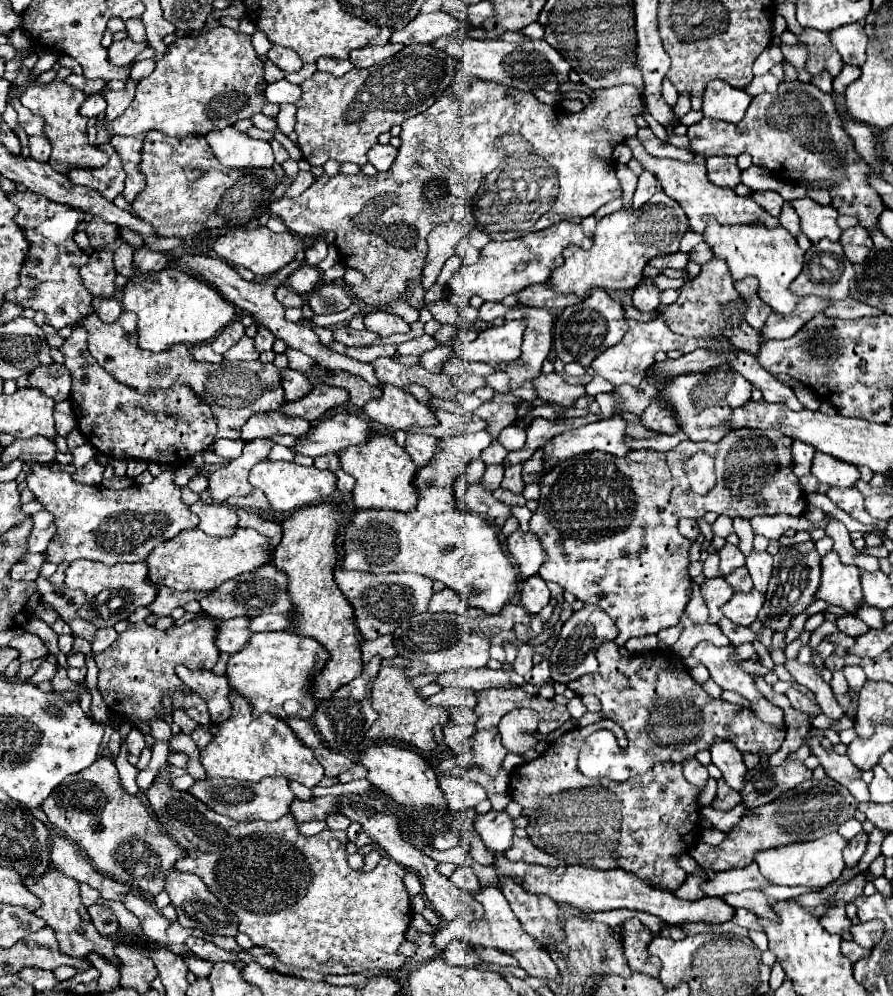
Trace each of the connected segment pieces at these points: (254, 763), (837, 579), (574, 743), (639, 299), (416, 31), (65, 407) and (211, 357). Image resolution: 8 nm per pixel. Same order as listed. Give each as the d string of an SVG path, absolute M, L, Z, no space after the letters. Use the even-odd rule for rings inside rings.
M232 691L230 703L232 717L220 725L220 735L200 751L200 763L208 777L232 777L248 783L258 783L264 777L286 777L288 781L298 781L310 789L320 783L324 769L318 765L314 753L290 733L282 719L268 713L254 717L248 701Z
M834 551L822 559L822 585L816 599L838 605L848 613L856 613L864 605L860 587L860 569L844 565Z
M604 719L588 727L566 731L550 743L538 759L512 769L508 791L510 797L522 805L522 815L528 817L528 837L514 837L512 847L504 855L510 861L538 863L546 867L570 863L602 871L624 869L650 885L674 891L686 879L686 871L676 867L676 859L690 851L696 841L700 823L696 797L700 789L686 781L680 763L654 765L654 769L644 775L630 777L622 783L584 777L578 769L578 751L596 729L610 729L618 743L626 745L624 729L614 721ZM616 817L620 817L618 845Z
M644 281L632 295L632 305L638 309L638 311L656 311L658 305L660 305L660 291L650 283L650 281Z
M426 13L426 15L418 15L416 19L412 19L404 29L396 31L392 35L392 43L402 43L402 45L410 45L410 43L434 43L438 37L444 35L452 35L458 29L472 29L470 23L466 21L458 21L456 17L448 15L448 13Z
M68 401L56 403L56 407L54 407L54 419L56 419L56 431L62 437L66 437L76 427L76 417L74 417L72 407L70 407Z
M210 343L190 347L190 355L192 355L196 361L210 361L210 363L220 363L220 361L222 361L222 355L214 353L212 347L210 347Z

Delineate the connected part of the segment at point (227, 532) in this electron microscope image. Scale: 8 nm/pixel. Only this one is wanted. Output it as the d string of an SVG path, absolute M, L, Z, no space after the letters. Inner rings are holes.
M194 503L192 507L192 513L196 513L200 517L200 523L198 527L208 533L208 535L214 535L214 537L230 537L236 527L238 527L238 515L236 515L236 509L234 507L228 507L224 503Z

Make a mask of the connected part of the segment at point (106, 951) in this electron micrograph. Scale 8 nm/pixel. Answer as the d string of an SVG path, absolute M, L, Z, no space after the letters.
M50 871L50 873L46 873L46 877L42 877L42 881L36 881L36 883L30 881L28 889L30 889L36 897L42 899L44 905L42 905L42 909L38 909L36 915L42 917L48 927L54 929L56 939L58 939L58 947L60 947L60 951L62 951L64 955L78 957L78 959L88 959L90 953L98 953L98 955L104 957L106 961L118 963L118 957L114 955L112 939L102 937L102 935L94 929L94 925L92 925L88 913L86 913L86 909L84 909L84 905L82 905L82 901L80 901L78 883L76 883L74 879L66 877L66 875L60 873L60 871Z

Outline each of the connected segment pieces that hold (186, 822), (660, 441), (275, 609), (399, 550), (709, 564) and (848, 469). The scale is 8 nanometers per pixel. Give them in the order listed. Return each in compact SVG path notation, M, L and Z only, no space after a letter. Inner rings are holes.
M164 773L158 775L148 791L148 801L164 831L186 851L186 859L176 861L174 869L198 875L218 901L238 917L238 931L246 933L254 945L274 951L286 967L344 975L368 969L396 971L406 961L402 955L396 955L410 925L410 897L402 883L402 877L408 873L406 867L382 857L370 873L358 873L348 865L344 849L346 831L324 829L314 837L304 837L290 815L272 823L236 823L230 817L206 809L190 793L172 789Z
M676 433L676 435L666 435L666 437L658 437L658 439L632 439L626 437L626 445L630 445L630 449L654 449L654 451L670 451L674 449L682 439L688 439L684 433Z
M272 563L262 565L260 569L250 571L250 573L242 573L238 579L240 581L236 581L236 579L224 581L220 587L210 591L200 601L202 611L206 615L216 617L216 619L232 619L232 617L240 617L240 615L242 617L258 617L262 613L288 613L288 611L292 611L292 605L290 605L290 599L286 593L286 587L288 587L286 575L278 573L278 569Z
M486 431L438 439L430 463L416 471L414 487L418 491L418 503L412 511L354 509L350 513L350 523L340 533L344 547L342 567L368 573L412 571L426 575L434 581L442 581L448 589L454 589L468 605L484 609L486 613L500 613L516 593L518 569L504 555L494 527L488 525L484 517L508 519L512 511L480 485L472 485L468 491L470 509L474 513L462 513L452 493L452 485L458 475L464 473L466 463L478 459L490 443L492 437Z
M712 553L704 561L704 577L712 579L712 577L716 577L716 573L718 573L718 553Z
M820 451L814 455L812 475L830 487L856 487L860 479L860 471L854 469L854 465L846 465L844 461L838 461L836 457Z

